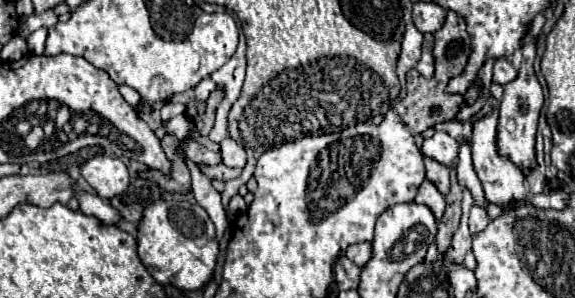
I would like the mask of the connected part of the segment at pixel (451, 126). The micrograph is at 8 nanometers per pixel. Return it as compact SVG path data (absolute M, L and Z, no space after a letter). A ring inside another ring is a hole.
M467 120L463 122L446 121L435 124L435 129L447 131L451 137L455 137L457 141L461 141L463 137L468 138L472 131L472 121Z

